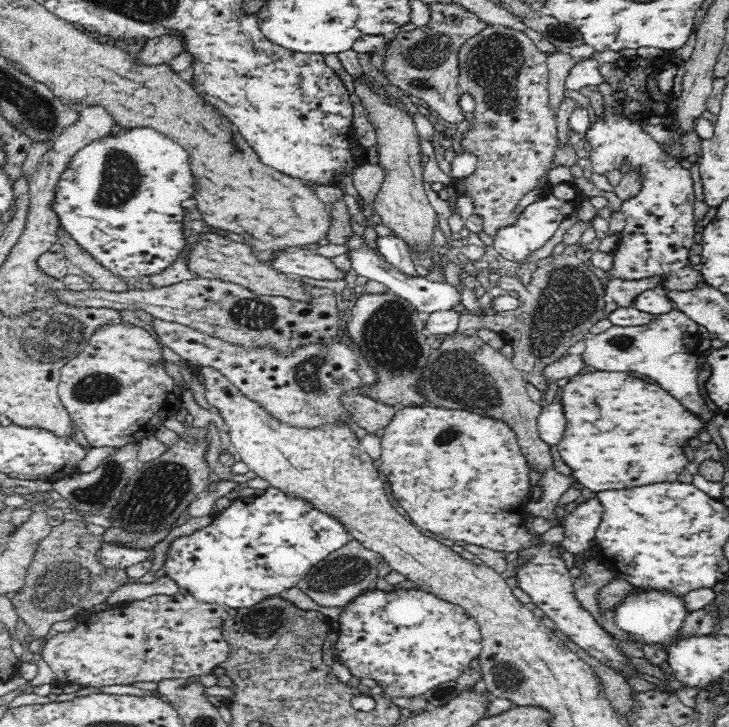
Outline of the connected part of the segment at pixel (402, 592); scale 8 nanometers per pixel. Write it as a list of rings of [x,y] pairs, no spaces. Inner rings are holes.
[[[379,589],[373,591],[363,591],[357,597],[354,597],[347,605],[343,606],[338,621],[334,628],[338,634],[338,640],[334,644],[335,657],[334,661],[340,661],[348,668],[357,681],[363,679],[376,680],[380,685],[380,690],[387,699],[394,699],[397,697],[422,697],[427,691],[438,687],[443,683],[449,683],[450,680],[458,679],[466,670],[469,669],[469,664],[472,660],[479,658],[483,649],[481,632],[477,620],[472,618],[466,610],[461,606],[452,604],[450,601],[442,600],[429,592],[420,589],[394,589],[393,591],[384,592]]]

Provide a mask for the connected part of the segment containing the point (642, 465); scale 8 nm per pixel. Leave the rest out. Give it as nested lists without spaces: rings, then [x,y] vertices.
[[[595,371],[570,377],[563,386],[560,401],[566,426],[557,444],[558,454],[572,469],[573,480],[596,493],[677,480],[678,474],[689,464],[682,446],[706,429],[706,422],[660,385],[626,372]]]

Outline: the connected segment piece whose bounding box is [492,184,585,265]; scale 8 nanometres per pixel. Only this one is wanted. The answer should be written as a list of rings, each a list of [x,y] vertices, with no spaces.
[[[550,184],[550,188],[545,188],[544,194],[537,202],[530,204],[521,214],[519,214],[516,224],[500,228],[493,237],[494,250],[502,258],[512,265],[524,263],[530,254],[542,248],[558,230],[564,219],[573,212],[578,212],[585,200],[584,194],[570,184]]]

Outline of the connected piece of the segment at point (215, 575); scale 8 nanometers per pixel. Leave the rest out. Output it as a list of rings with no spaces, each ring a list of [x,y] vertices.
[[[273,486],[265,488],[262,495],[232,500],[222,512],[211,515],[211,519],[208,526],[190,536],[172,540],[163,569],[180,590],[189,592],[196,600],[225,605],[227,608],[250,608],[265,598],[294,588],[318,561],[353,539],[338,519],[318,510],[306,499],[287,495]]]

